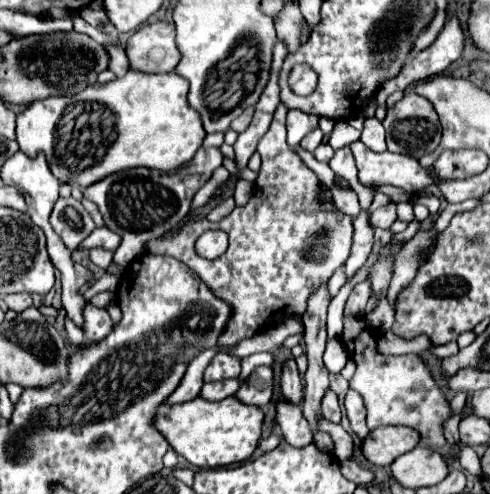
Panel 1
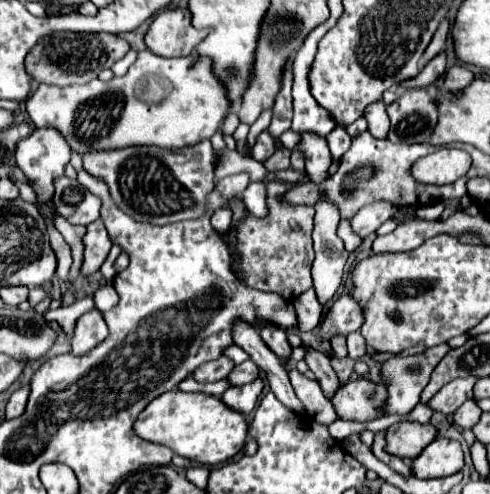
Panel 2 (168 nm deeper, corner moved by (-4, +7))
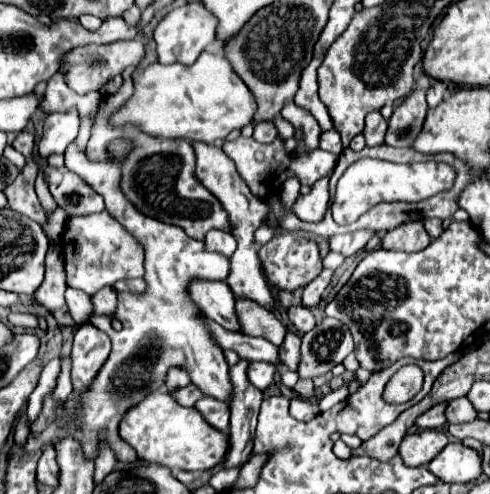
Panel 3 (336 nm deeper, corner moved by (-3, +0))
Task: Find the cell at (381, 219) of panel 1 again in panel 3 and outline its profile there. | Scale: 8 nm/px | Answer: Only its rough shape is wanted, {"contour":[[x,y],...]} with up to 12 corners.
{"contour":[[375,230],[331,236],[329,250],[353,256]]}

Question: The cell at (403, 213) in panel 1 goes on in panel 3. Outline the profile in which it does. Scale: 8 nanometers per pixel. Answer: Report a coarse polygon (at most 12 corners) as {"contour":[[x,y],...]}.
{"contour":[[407,222],[389,231],[381,246],[417,252],[429,244],[423,222]]}

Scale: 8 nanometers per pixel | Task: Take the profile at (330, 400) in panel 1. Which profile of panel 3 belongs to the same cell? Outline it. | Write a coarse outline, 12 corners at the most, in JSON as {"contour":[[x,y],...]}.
{"contour":[[287,330],[279,360],[289,370],[299,366],[299,336]]}

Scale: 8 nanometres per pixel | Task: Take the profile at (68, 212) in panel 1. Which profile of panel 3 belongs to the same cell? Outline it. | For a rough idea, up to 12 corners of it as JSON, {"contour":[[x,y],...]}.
{"contour":[[65,166],[45,180],[69,216],[101,212],[103,196]]}

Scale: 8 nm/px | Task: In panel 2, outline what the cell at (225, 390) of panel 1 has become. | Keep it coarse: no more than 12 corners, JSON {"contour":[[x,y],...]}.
{"contour":[[248,359],[232,369],[230,385],[246,385],[260,373]]}

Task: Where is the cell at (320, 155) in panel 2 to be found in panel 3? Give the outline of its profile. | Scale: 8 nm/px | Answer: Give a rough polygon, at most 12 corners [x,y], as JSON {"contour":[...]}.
{"contour":[[293,100],[281,116],[295,126],[297,154],[319,146],[317,120]]}

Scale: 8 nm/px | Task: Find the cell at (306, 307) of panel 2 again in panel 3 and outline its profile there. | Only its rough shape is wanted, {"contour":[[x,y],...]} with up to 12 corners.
{"contour":[[323,270],[303,290],[303,304],[319,304],[333,270]]}

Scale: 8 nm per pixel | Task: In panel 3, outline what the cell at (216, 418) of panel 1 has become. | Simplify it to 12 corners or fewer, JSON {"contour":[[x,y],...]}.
{"contour":[[151,392],[119,436],[149,464],[209,470],[227,436]]}

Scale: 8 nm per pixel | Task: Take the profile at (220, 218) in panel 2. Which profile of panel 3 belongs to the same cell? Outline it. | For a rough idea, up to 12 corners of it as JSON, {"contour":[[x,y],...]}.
{"contour":[[211,230],[205,250],[231,258],[237,250],[233,234]]}

